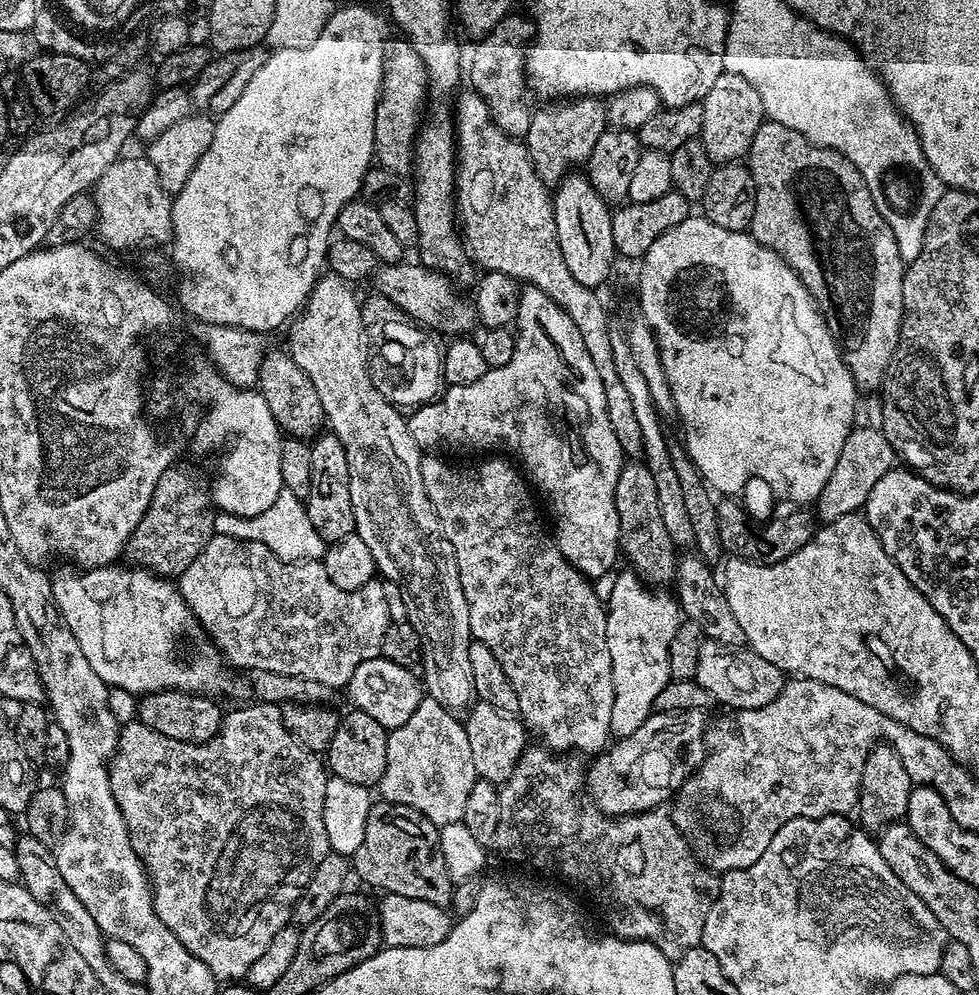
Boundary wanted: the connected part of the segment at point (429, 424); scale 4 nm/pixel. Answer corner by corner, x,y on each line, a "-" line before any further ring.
531,286
520,288
514,328
516,337
514,358
510,358
510,362
506,362
506,366
490,368
486,374
482,374
482,378
478,378
478,382
470,382
466,386
445,387
439,398
433,400
430,404
419,405
407,417
408,429
414,438
414,442
421,450
453,448
456,452
484,452
480,454
508,454
504,452
513,452
517,456
515,459
518,461
519,467
526,473
531,487
537,493
539,493
538,491
544,492
545,498
552,503
553,510
557,512
556,532
554,531
556,549
582,575
589,578
604,576
608,571
611,573
617,567
617,565
615,566
616,556
619,557
621,555
620,523
618,522
618,510
614,506
614,490
618,486
618,474
624,468
626,457
622,446
618,442
618,434
614,434
614,430
610,426
610,414
606,410
606,390
602,386
602,378
598,378
598,370
594,366
594,362
590,362
590,354
586,350
586,344
582,342
582,334
578,334
578,326
574,326
574,322
570,322
570,314
566,314
558,306
558,302
554,302
542,290

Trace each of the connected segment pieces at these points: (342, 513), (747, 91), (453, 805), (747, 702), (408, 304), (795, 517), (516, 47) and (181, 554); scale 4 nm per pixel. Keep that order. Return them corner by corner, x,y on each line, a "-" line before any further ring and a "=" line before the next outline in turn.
331,430
317,435
315,439
311,441
310,484
308,486
307,497
304,500
304,509
310,518
310,526
314,526
314,530
325,542
341,540
355,533
354,510
350,506
350,466
346,462
346,450
342,446
342,442
338,442
338,438
=
725,71
710,86
710,94
704,96
702,103
702,130
698,139
706,146
713,165
743,161
754,142
754,134
758,134
766,119
758,90
746,78
=
425,698
402,726
388,732
386,742
386,768
378,785
383,799
410,806
418,810
430,822
437,826
442,824
459,824
464,819
466,798
470,798
470,790
478,779
474,770
474,758
470,758
470,738
466,738
463,723
455,720
453,713
444,708
437,700
=
707,638
698,650
698,670
694,678
698,686
702,686
702,690
706,690
717,705
725,704
728,707
725,709
728,710
766,706
766,702
778,698
786,683
786,674
778,670
774,662
766,662
762,654
753,652
747,646
735,648
=
423,263
408,264
384,264
375,273
374,281
379,291
390,302
394,302
396,308
402,309
409,320
423,326
425,329
437,328
440,332
456,332
452,334
468,334
472,324
477,323
476,310
471,303
468,304
455,292
453,281
440,273
424,267
=
717,499
716,509
718,510
718,538
722,538
724,552
729,557
749,560
755,564
777,564
790,558
790,554
802,550
802,546
806,546
806,542
812,540
818,527
817,517
808,510
788,510
792,512
782,514
780,512
757,527
749,519
739,499
=
509,14
503,16
495,26
491,28
485,36
479,37
472,48
472,57
466,60
466,80
469,80
471,91
476,92
486,102
490,110
490,118
498,130
502,130
508,136
522,138
530,130
532,121
532,112
528,104
524,101
524,92
526,93
526,77
524,75
524,54
529,44
532,43
532,37
536,35
536,25
527,15
515,16
=
169,466
158,478
158,486
154,486
154,498
150,498
150,506
146,514
142,514
142,522
134,526
134,534
126,542
122,556
129,565
144,568
154,576
178,578
206,550
206,542
214,535
216,512
212,497
184,468

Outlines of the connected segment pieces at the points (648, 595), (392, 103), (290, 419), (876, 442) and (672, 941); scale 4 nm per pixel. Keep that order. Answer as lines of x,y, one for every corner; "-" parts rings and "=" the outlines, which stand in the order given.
625,570
615,573
616,581
608,588
606,601
606,646
610,654
610,670
614,682
614,706
610,709
610,733
613,737
629,736
646,722
656,707
658,694
672,679
670,674
670,638
674,638
674,630
678,630
682,613
680,605
667,591
653,590
635,572
=
403,38
389,39
384,46
384,77
380,97
376,99
372,150
379,167
397,174
409,171
412,162
412,142
422,123
420,107
426,97
426,77
420,56
414,46
=
265,351
260,357
260,369
256,380
258,391
262,394
262,398
266,398
266,406
270,406
270,414
285,437
308,442
325,427
322,402
318,402
318,390
314,390
310,378
306,378
306,374
298,370
298,366
287,351
=
853,427
846,438
846,446
842,446
842,454
838,454
838,463
834,466
834,471
830,473
830,478
826,478
826,494
821,496
815,505
815,515
821,521
831,522
859,513
870,498
870,490
874,490
878,478
892,471
897,460
896,451
890,446
883,431
=
543,746
532,747
525,747
524,753
518,758
518,762
510,774
510,778
506,778
504,783
499,785
500,813
498,814
498,830
494,830
491,847
496,848
497,854
505,856
512,864
528,863
530,867
541,868
544,872
560,871
566,879
581,884
600,903
600,908
604,911
609,926
612,927
609,929
615,935
623,936
625,940
650,942
654,946
658,946
658,950
662,950
662,954
666,954
666,958
673,962
679,960
682,954
686,954
686,950
697,947
702,938
702,926
706,926
706,914
710,914
710,906
718,894
720,882
717,873
700,863
697,856
692,853
688,839
678,830
678,826
673,822
671,815
663,807
654,808
651,812
639,812
636,816
615,817
608,816
605,812
599,812
591,803
584,804
583,798
580,797
580,791
583,793
586,788
586,764
585,761
580,761
583,759
579,755
557,754
551,748

